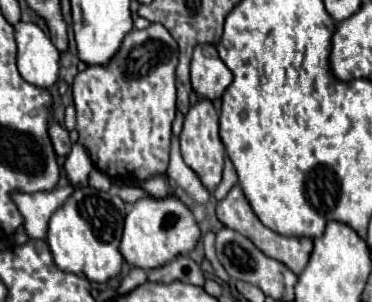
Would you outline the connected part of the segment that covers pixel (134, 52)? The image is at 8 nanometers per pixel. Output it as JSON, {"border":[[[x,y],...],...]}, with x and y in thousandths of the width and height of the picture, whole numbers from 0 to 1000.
{"border":[[[403,79],[387,99],[355,99],[290,212],[253,212],[210,238],[194,285],[204,358],[210,470],[237,497],[253,550],[296,589],[387,603],[414,576],[446,576],[462,404],[473,384],[473,258],[478,146],[435,79]]]}

